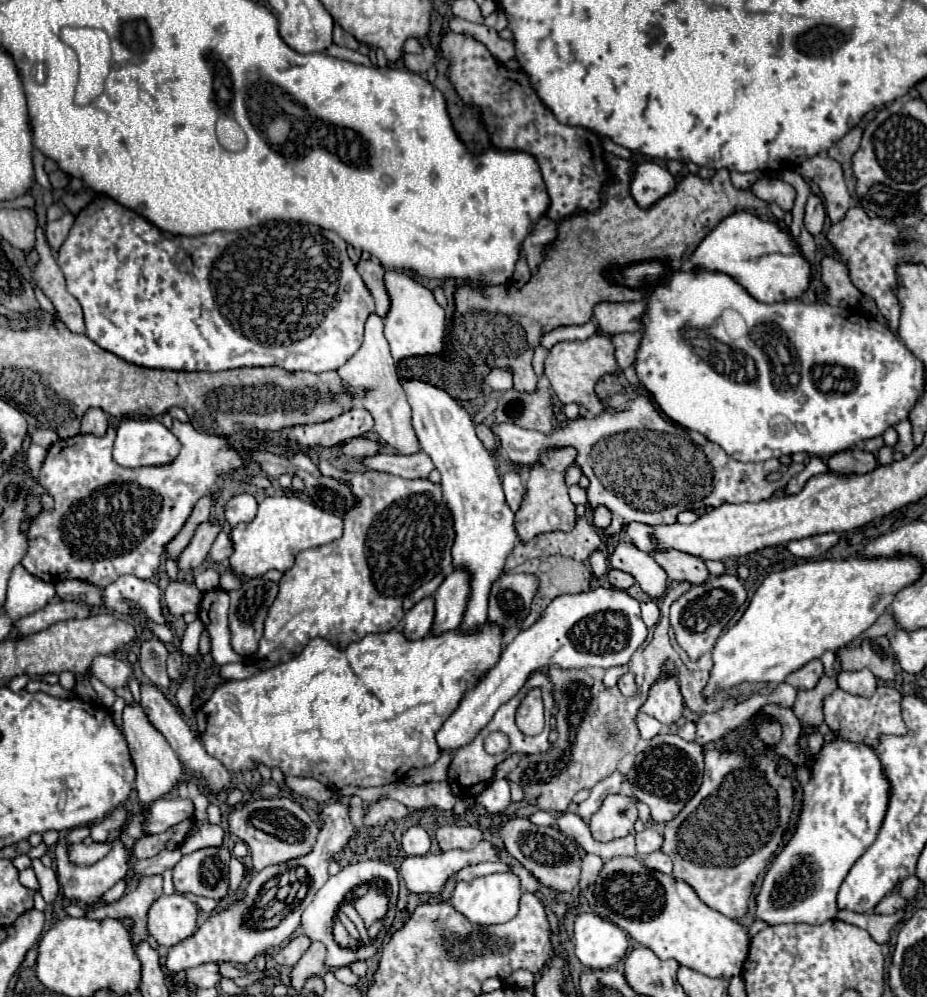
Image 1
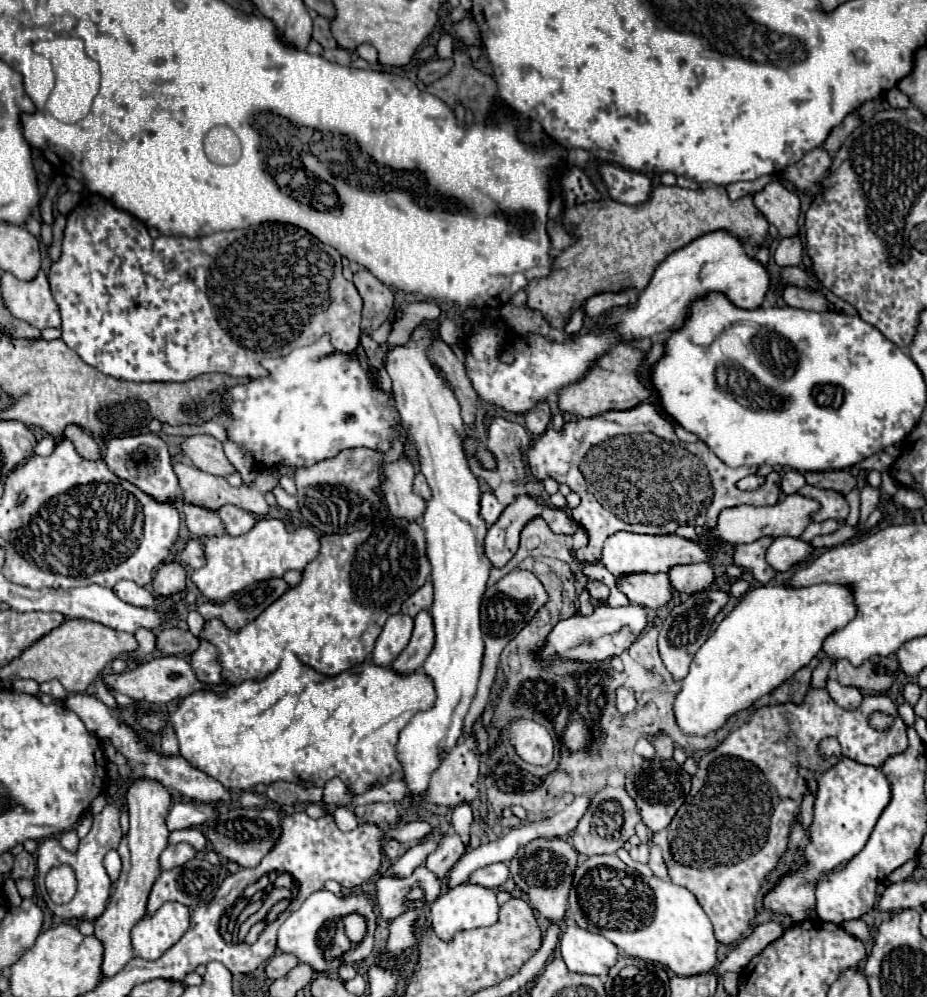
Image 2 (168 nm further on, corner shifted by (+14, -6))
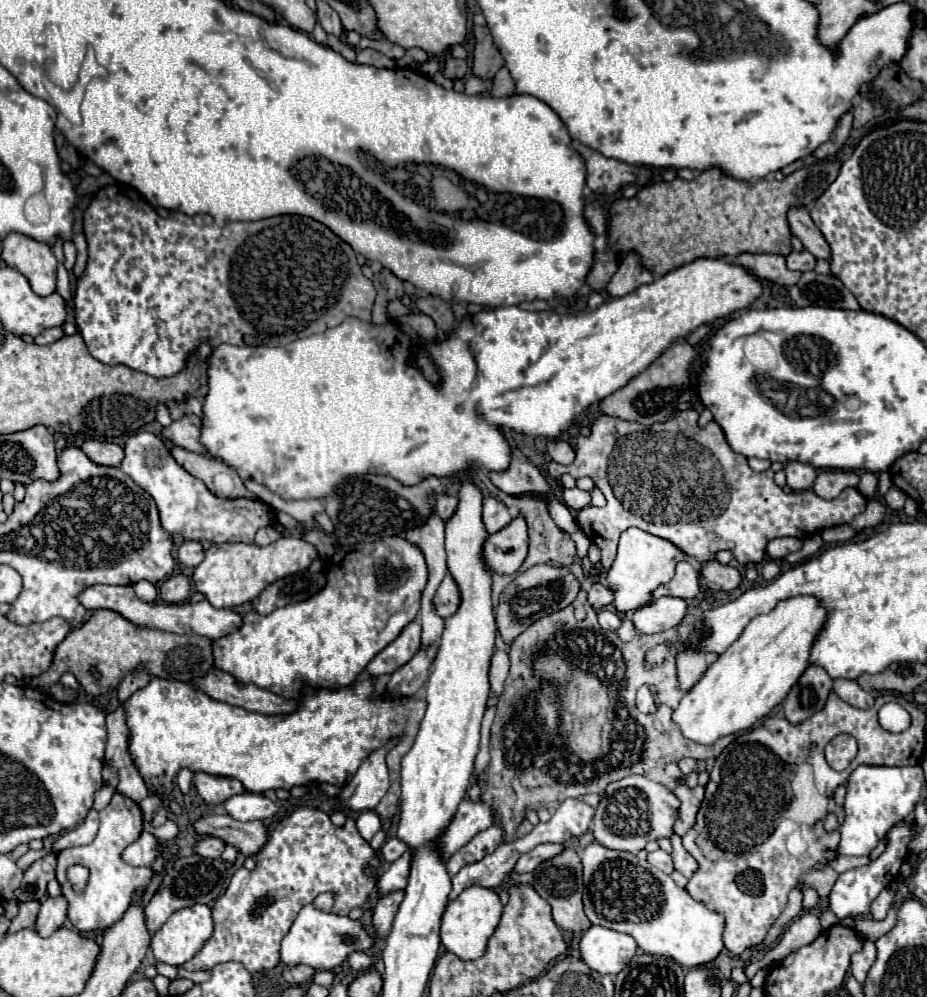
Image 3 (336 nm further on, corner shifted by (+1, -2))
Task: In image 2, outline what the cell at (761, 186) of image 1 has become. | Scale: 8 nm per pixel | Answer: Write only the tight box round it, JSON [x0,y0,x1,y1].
[755,181,799,237]

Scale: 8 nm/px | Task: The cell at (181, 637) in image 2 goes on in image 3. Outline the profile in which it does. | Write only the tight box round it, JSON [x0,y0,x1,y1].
[38,609,214,697]

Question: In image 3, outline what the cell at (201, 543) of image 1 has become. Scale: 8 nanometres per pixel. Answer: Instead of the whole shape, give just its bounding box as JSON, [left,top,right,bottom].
[160,573,190,603]

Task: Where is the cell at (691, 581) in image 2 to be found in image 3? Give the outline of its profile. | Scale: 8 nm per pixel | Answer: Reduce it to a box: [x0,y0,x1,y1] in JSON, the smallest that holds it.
[700,559,740,591]

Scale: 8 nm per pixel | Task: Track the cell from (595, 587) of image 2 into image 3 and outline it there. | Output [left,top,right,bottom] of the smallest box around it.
[588,583,614,611]

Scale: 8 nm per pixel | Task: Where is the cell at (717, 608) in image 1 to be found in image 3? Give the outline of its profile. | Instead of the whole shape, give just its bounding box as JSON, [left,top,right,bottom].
[676,649,716,691]

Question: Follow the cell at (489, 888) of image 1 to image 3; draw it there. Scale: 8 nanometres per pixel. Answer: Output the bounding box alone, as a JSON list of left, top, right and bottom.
[440,885,502,959]

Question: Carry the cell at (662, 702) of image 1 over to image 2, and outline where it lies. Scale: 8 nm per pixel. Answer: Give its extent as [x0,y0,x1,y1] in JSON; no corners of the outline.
[651,737,675,759]

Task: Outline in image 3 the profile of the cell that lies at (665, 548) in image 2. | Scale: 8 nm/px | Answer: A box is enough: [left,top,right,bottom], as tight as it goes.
[608,529,686,613]

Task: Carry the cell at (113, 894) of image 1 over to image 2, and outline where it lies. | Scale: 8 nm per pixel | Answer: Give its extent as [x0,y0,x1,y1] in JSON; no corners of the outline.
[103,849,121,883]

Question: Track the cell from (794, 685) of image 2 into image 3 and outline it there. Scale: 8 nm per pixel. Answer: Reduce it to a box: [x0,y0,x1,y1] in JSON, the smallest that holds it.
[784,665,832,723]

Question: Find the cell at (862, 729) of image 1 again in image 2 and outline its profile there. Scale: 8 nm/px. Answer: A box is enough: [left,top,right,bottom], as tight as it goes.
[661,689,907,945]

